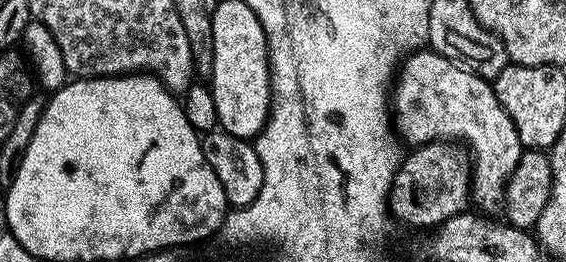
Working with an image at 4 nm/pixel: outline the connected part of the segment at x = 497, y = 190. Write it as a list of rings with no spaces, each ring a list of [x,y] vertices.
[[[420,49],[403,60],[394,79],[390,107],[394,112],[395,130],[401,140],[412,135],[408,127],[416,127],[416,135],[425,131],[431,141],[459,141],[463,144],[470,152],[470,199],[475,210],[492,217],[496,215],[495,211],[503,208],[508,178],[514,173],[526,148],[518,137],[518,129],[510,113],[502,109],[502,101],[498,101],[496,88],[489,80],[487,83],[472,69],[455,59],[447,59],[439,51]]]

